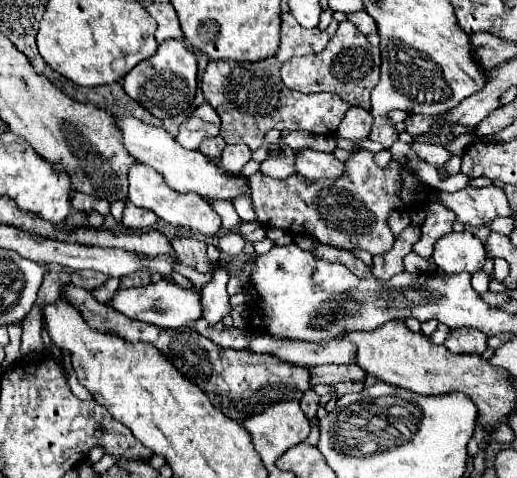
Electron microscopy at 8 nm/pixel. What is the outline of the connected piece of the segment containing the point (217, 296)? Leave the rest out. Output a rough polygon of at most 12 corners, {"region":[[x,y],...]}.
{"region":[[220,266],[202,288],[202,316],[210,324],[230,312],[228,270]]}

